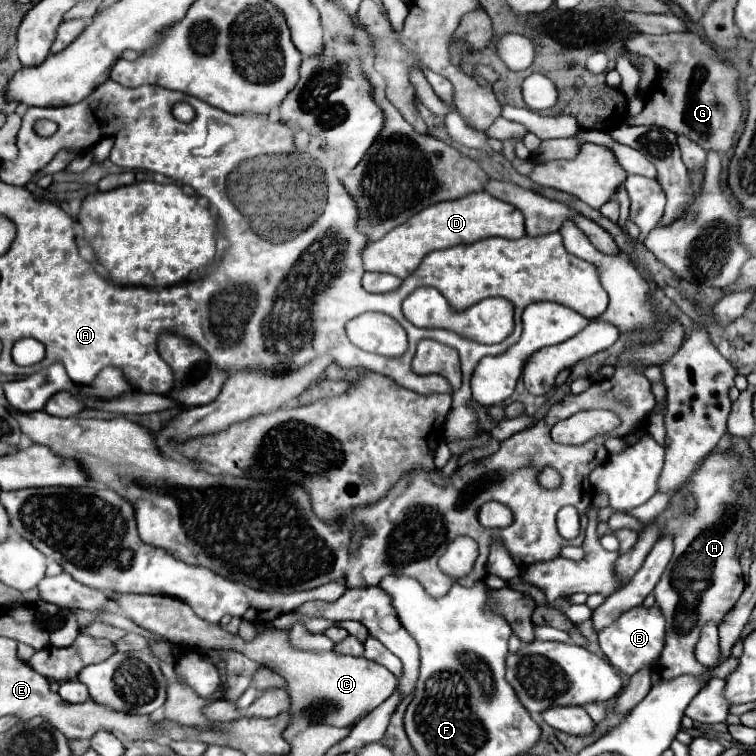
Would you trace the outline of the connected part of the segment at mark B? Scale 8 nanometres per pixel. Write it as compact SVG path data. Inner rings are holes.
M632 608L630 612L624 612L610 628L602 630L598 634L598 642L600 648L604 652L604 656L608 658L608 662L618 668L620 672L632 676L634 672L638 672L644 666L652 666L656 656L660 656L662 648L664 648L664 620L662 620L662 612L658 608Z

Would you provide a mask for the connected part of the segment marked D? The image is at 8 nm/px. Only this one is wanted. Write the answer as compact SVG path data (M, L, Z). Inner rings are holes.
M474 192L460 200L430 206L418 212L418 216L412 216L406 224L390 230L378 242L370 244L364 250L364 270L388 272L398 278L406 278L418 268L422 258L434 250L444 250L458 244L472 244L490 236L522 238L524 234L524 216L518 208L494 198L488 192Z

